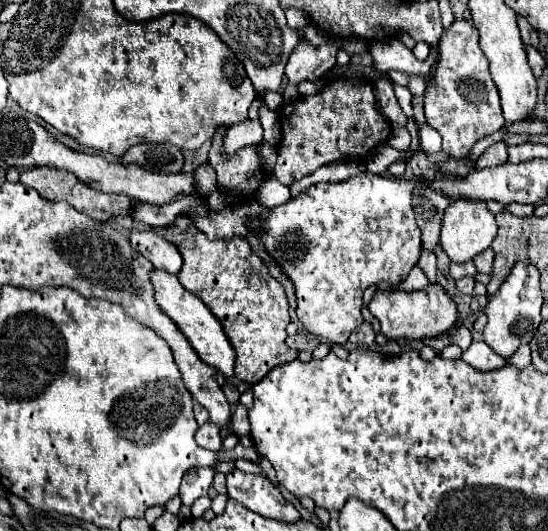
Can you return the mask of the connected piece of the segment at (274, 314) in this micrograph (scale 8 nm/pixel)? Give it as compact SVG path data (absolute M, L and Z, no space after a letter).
M179 215L173 225L153 231L181 251L183 267L177 279L187 291L195 293L223 325L235 349L235 377L239 381L255 385L273 367L297 359L297 351L285 345L285 327L289 325L285 291L241 237L209 241L187 215Z

